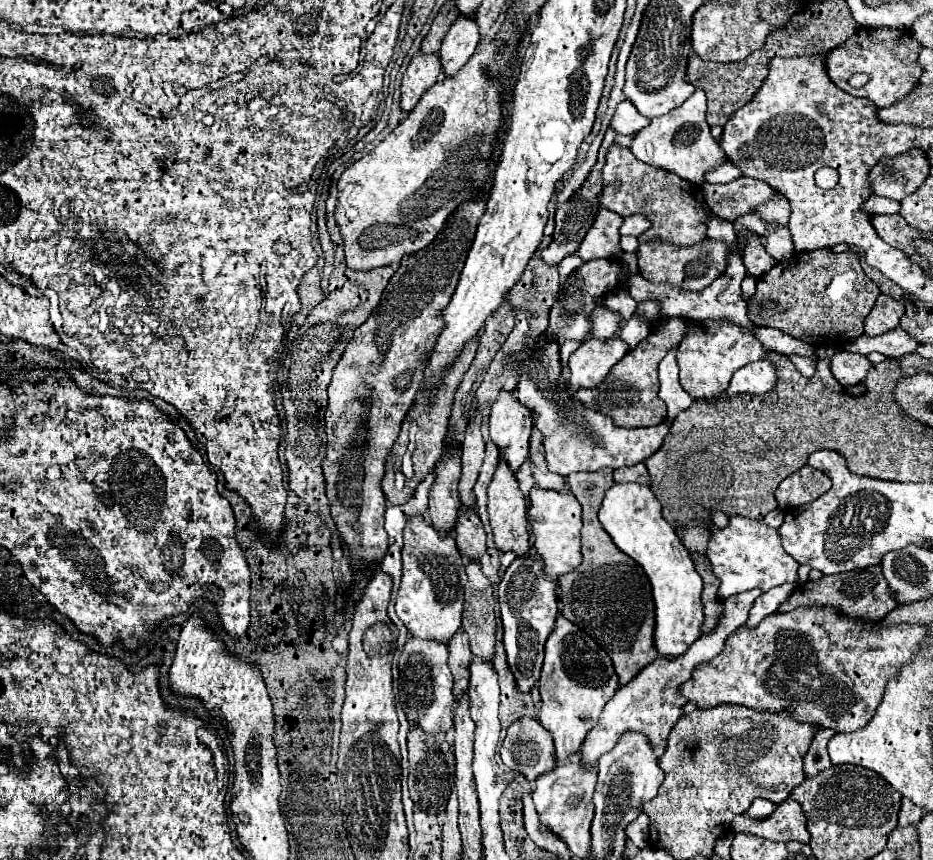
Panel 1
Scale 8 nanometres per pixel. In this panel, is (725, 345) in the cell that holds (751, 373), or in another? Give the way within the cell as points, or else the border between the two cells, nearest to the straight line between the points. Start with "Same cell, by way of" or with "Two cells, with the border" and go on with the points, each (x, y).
Two cells, with the border (703, 399), (725, 392), (732, 381), (734, 372), (743, 368), (746, 364), (767, 359)

